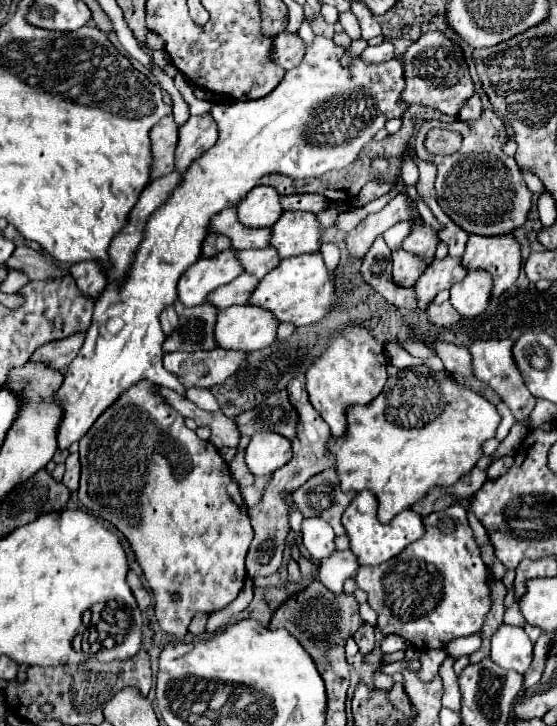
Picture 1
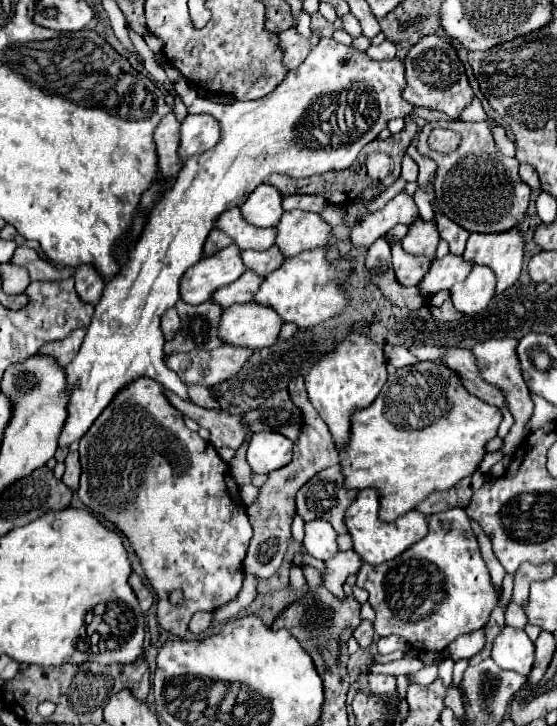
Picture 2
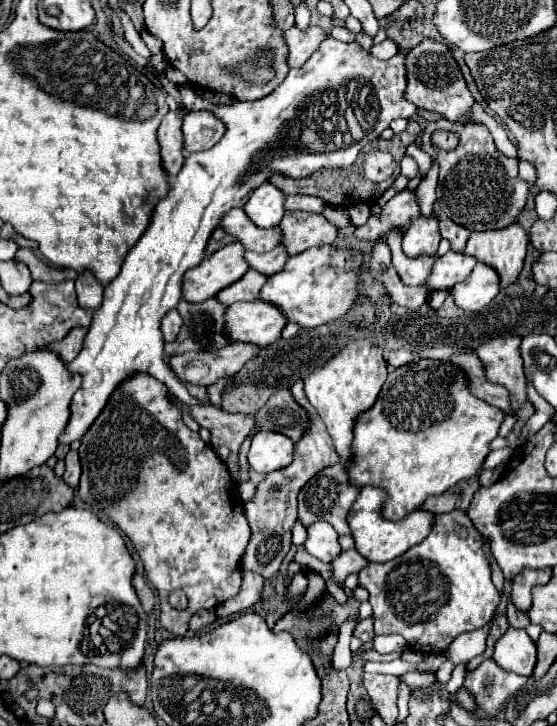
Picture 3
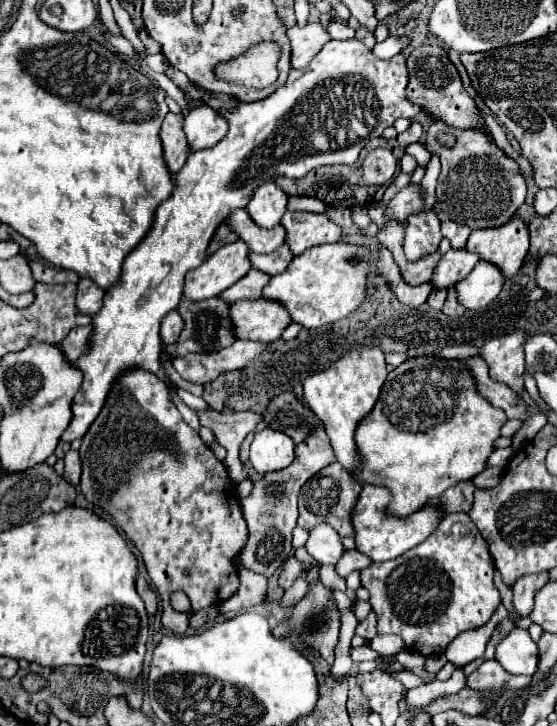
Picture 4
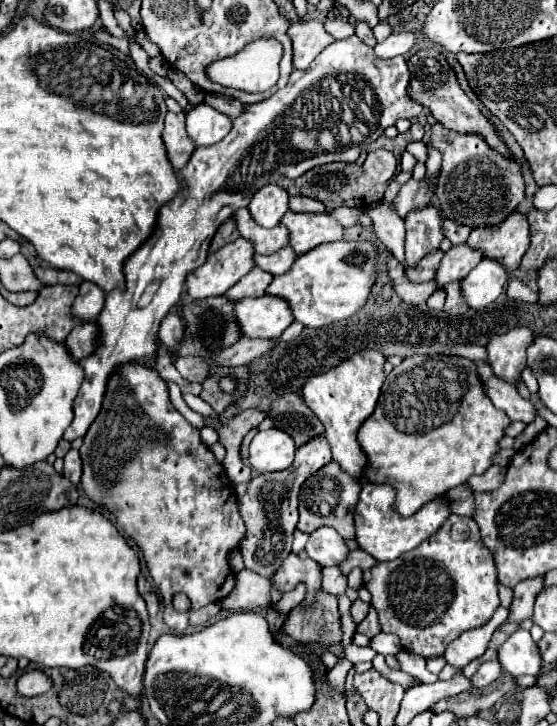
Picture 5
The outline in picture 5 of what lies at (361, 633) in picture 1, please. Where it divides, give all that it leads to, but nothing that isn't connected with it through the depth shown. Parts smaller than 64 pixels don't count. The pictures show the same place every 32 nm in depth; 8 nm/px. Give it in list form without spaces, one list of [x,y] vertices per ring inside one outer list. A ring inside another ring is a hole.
[[[370,608],[368,616],[358,624],[358,632],[362,632],[368,638],[374,638],[380,632],[380,624],[378,624],[378,616],[376,616],[374,608]]]

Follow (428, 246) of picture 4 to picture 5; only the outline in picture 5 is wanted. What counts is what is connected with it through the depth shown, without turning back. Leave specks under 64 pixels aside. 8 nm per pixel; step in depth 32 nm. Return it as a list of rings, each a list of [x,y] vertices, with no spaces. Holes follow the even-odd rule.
[[[426,206],[406,216],[406,264],[418,264],[442,242],[442,218],[438,208]]]

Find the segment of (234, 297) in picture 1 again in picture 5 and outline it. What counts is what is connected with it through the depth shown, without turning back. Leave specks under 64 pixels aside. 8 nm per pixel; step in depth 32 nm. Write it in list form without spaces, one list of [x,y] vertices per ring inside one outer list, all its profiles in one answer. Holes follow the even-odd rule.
[[[252,268],[238,284],[234,284],[230,290],[224,292],[224,298],[228,300],[242,300],[242,298],[254,298],[254,296],[264,296],[264,288],[272,282],[272,274]]]

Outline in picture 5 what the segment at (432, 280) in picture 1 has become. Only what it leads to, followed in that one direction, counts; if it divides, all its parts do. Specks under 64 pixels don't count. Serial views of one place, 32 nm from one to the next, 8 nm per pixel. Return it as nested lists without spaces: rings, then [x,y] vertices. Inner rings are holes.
[[[460,244],[460,246],[452,246],[436,272],[436,284],[438,288],[444,288],[450,282],[458,282],[462,278],[466,278],[466,274],[482,260],[480,252],[472,252],[472,248],[468,248],[468,244]]]

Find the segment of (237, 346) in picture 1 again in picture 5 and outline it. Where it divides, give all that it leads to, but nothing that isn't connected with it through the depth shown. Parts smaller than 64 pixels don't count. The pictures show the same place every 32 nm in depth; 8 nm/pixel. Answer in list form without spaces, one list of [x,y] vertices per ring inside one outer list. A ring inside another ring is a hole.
[[[272,296],[244,298],[236,302],[234,314],[242,336],[262,340],[278,340],[288,324],[294,322],[292,312],[288,312],[288,304]]]

